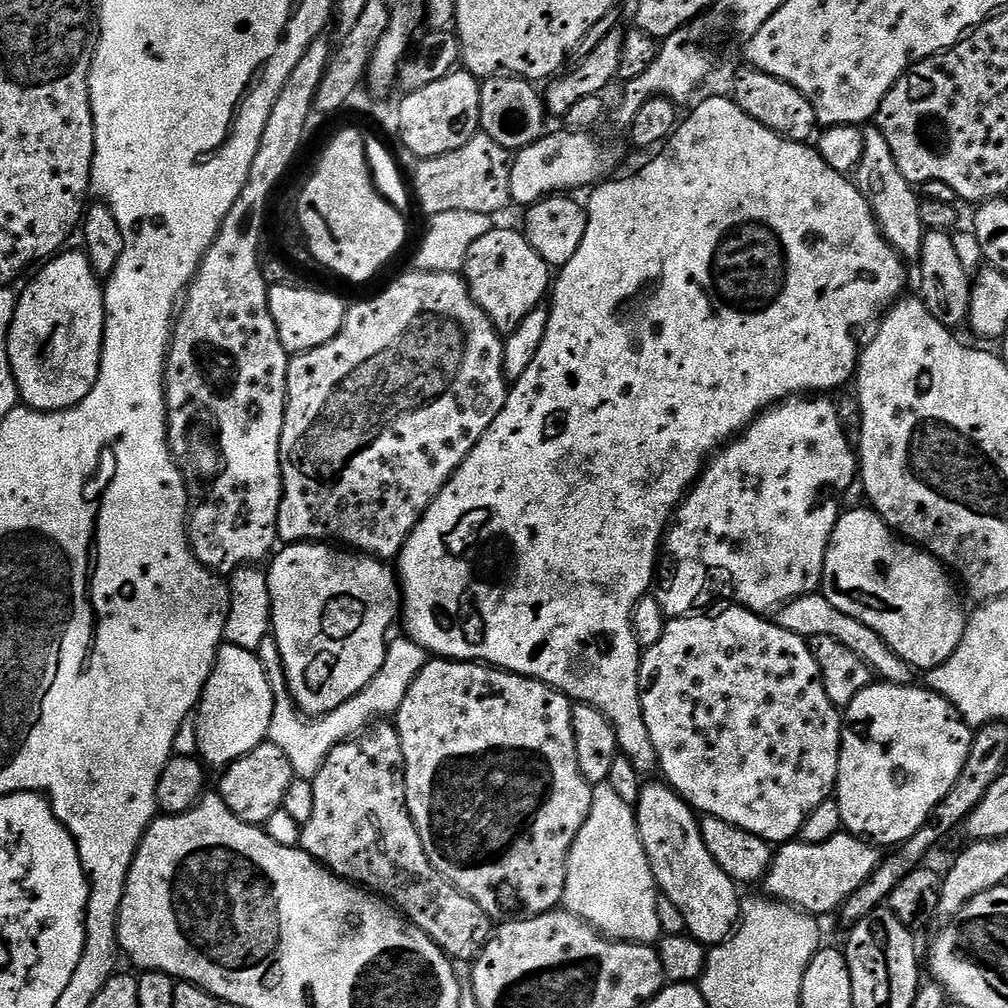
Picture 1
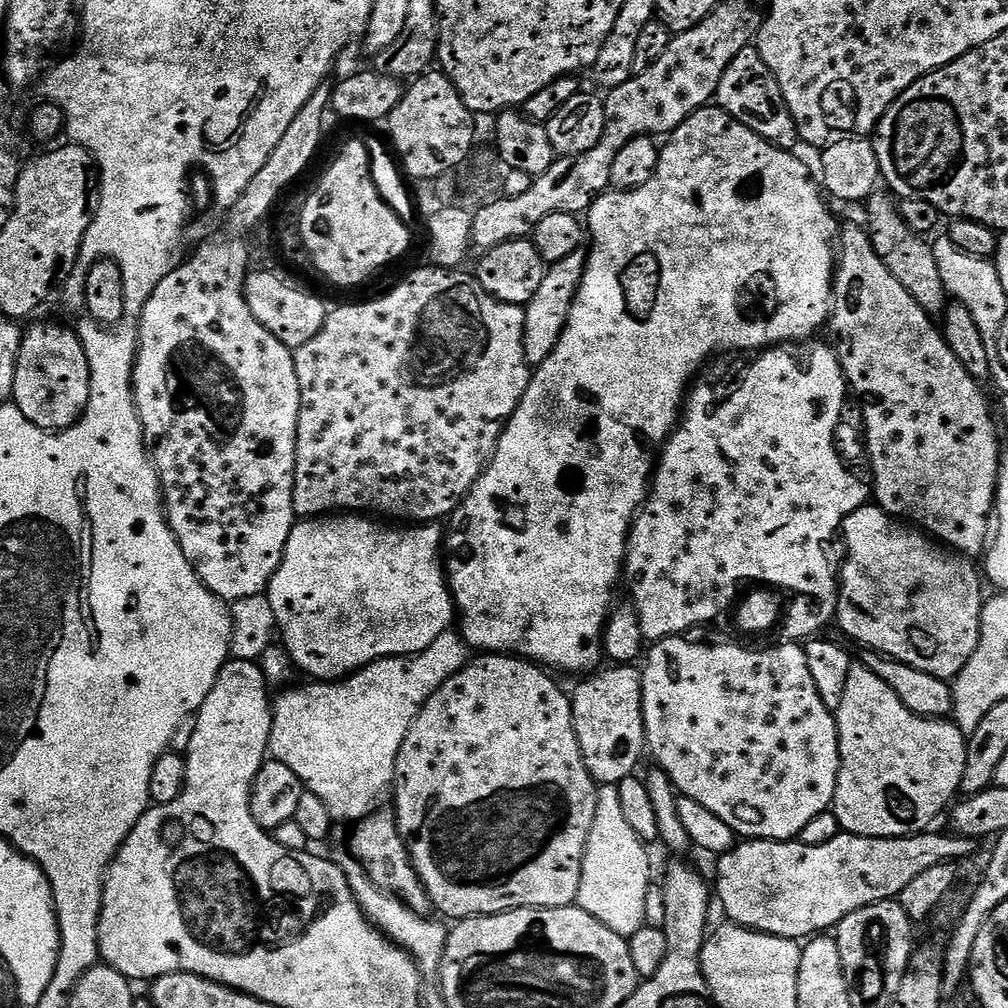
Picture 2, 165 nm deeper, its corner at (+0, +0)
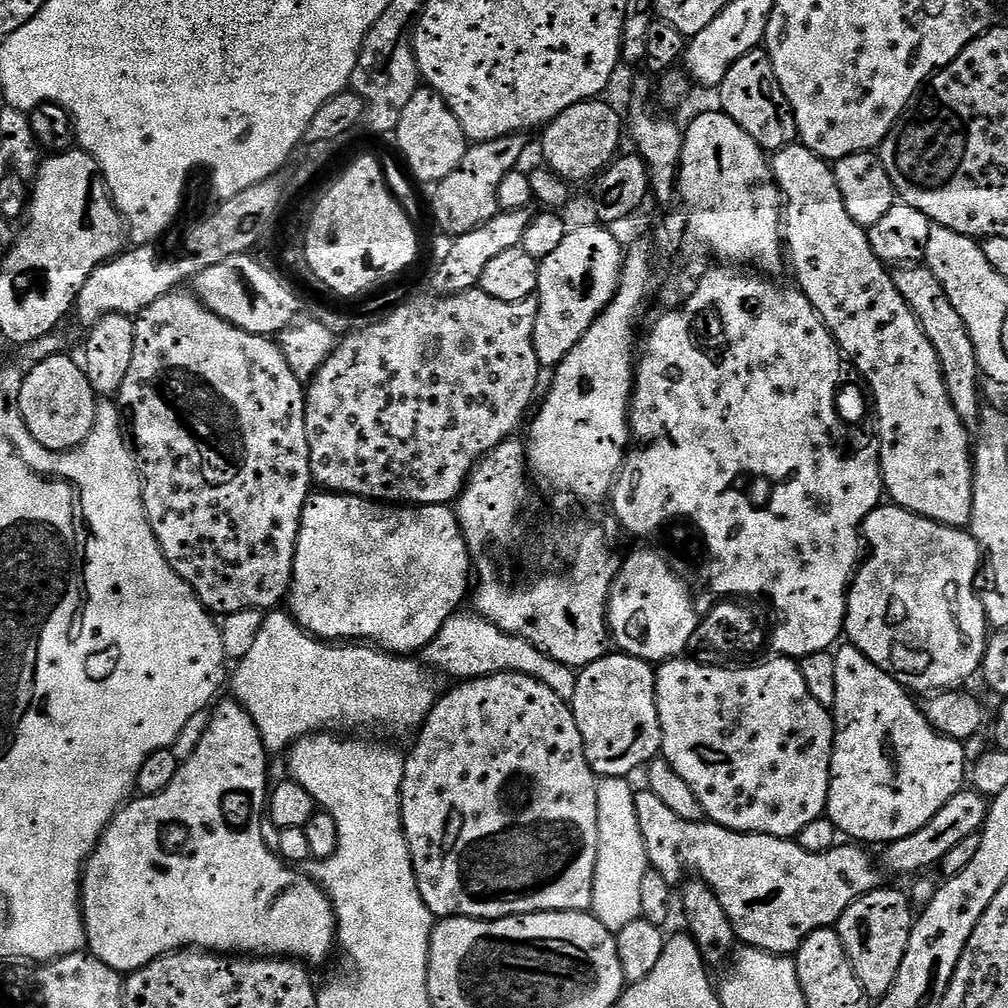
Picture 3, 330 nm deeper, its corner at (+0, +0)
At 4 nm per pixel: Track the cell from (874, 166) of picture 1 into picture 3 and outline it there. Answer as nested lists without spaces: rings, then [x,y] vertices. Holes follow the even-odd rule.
[[[900,266],[892,272],[892,281],[902,294],[906,306],[916,315],[916,321],[922,326],[926,338],[930,338],[930,346],[938,354],[940,369],[946,382],[946,390],[950,400],[954,402],[954,410],[958,410],[958,418],[964,427],[972,430],[979,425],[980,410],[980,384],[982,377],[978,358],[974,358],[974,342],[970,342],[970,330],[966,330],[966,322],[958,318],[958,310],[946,298],[946,290],[942,290],[942,282],[934,278],[934,274],[926,266]]]

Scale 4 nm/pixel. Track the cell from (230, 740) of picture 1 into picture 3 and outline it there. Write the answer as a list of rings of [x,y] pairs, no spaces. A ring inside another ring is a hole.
[[[221,699],[211,709],[208,731],[203,734],[193,753],[181,763],[178,774],[174,774],[174,782],[170,782],[170,786],[166,786],[162,794],[140,796],[125,804],[112,819],[108,829],[104,831],[104,837],[100,839],[95,852],[84,866],[82,907],[84,909],[84,929],[88,935],[87,947],[91,955],[97,956],[99,960],[106,962],[106,966],[110,966],[121,974],[137,972],[138,969],[144,968],[160,956],[181,950],[196,949],[213,954],[239,954],[244,958],[291,958],[313,966],[312,964],[322,963],[331,954],[332,948],[334,952],[337,947],[336,915],[324,889],[314,883],[309,876],[304,875],[303,871],[281,860],[270,847],[270,840],[264,837],[266,805],[270,795],[270,785],[268,786],[268,782],[270,783],[270,753],[264,748],[262,738],[258,734],[258,726],[254,726],[248,711],[235,699],[223,700]]]

